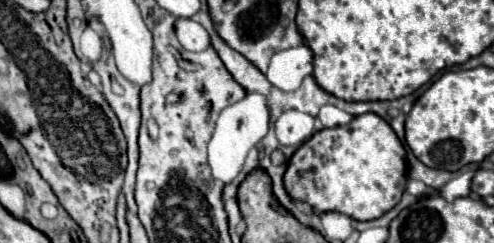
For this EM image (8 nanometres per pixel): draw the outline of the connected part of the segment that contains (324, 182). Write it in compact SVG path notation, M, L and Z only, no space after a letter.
M372 112L356 116L348 126L324 128L316 132L294 152L294 156L288 160L288 170L284 174L286 192L294 200L304 200L318 212L336 210L354 220L374 220L392 210L400 202L406 182L406 148L396 132L390 128L390 124L386 124L386 120L374 116Z

